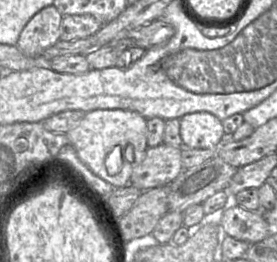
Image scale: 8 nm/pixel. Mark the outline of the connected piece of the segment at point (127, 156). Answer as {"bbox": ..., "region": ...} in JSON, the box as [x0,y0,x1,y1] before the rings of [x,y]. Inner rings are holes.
{"bbox":[66,110,148,188],"region":[[[93,110],[66,133],[79,159],[98,177],[115,188],[130,183],[134,169],[144,160],[148,149],[147,119],[129,110]]]}

